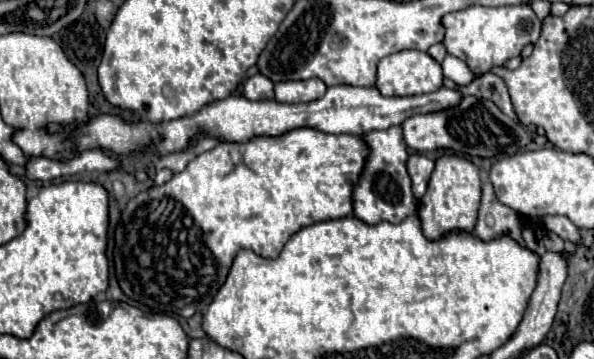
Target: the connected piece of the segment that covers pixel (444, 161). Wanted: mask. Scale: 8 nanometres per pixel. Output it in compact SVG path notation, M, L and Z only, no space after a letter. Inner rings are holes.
M442 156L436 162L436 168L432 172L428 192L418 204L418 216L422 222L422 232L428 240L440 240L450 230L466 230L468 234L474 232L476 220L478 220L478 208L480 208L480 176L478 168L458 156Z

